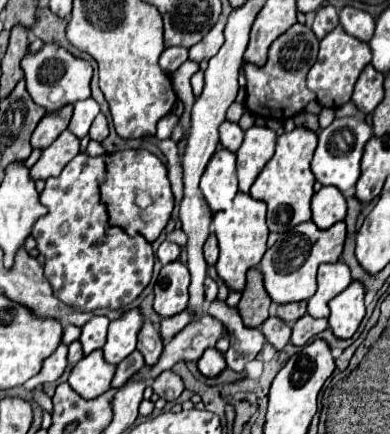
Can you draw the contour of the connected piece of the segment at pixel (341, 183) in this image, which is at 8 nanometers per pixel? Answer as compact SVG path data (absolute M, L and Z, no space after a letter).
M337 118L337 120L333 120L333 124L323 128L319 134L319 146L317 146L313 160L311 160L311 170L313 170L315 178L323 186L337 186L343 192L353 188L359 174L361 174L359 166L361 166L363 146L371 136L373 136L371 126L361 118Z

